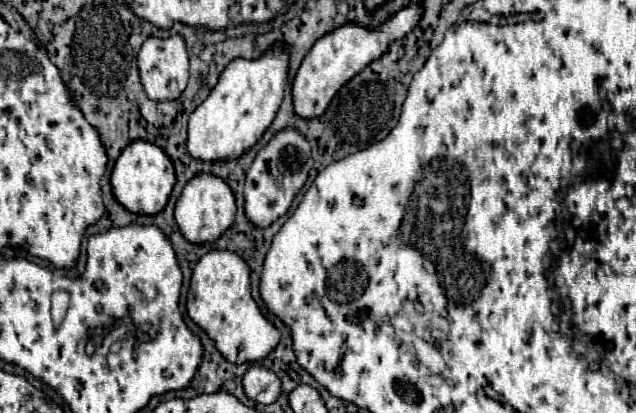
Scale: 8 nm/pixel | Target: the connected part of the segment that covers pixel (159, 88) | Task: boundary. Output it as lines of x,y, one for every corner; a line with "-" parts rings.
174,35
170,39
148,37
138,53
140,83
148,99
152,101
174,101
182,95
188,83
188,53
182,37

